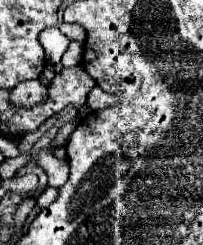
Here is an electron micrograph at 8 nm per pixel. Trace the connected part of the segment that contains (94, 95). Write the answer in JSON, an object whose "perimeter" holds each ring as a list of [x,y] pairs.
{"perimeter":[[[93,86],[93,88],[91,88],[91,94],[89,94],[89,98],[87,98],[87,106],[89,106],[91,110],[109,108],[109,106],[113,106],[113,104],[117,104],[115,96],[103,92],[99,86]]]}

